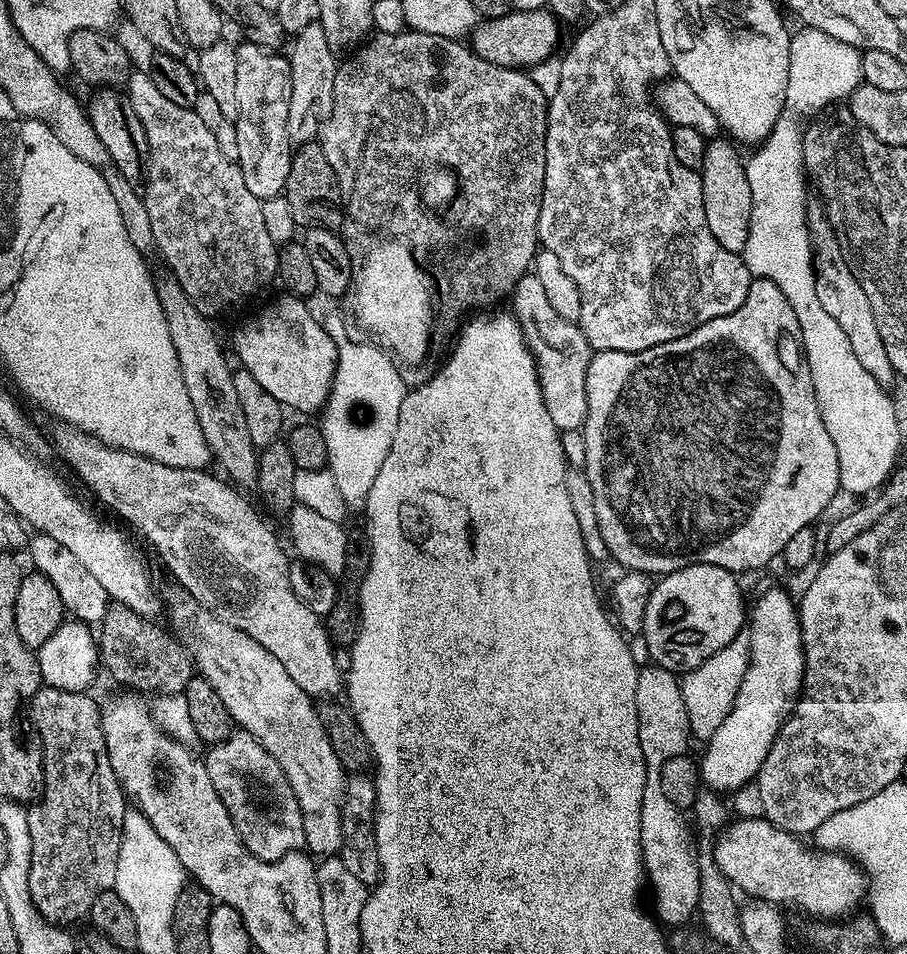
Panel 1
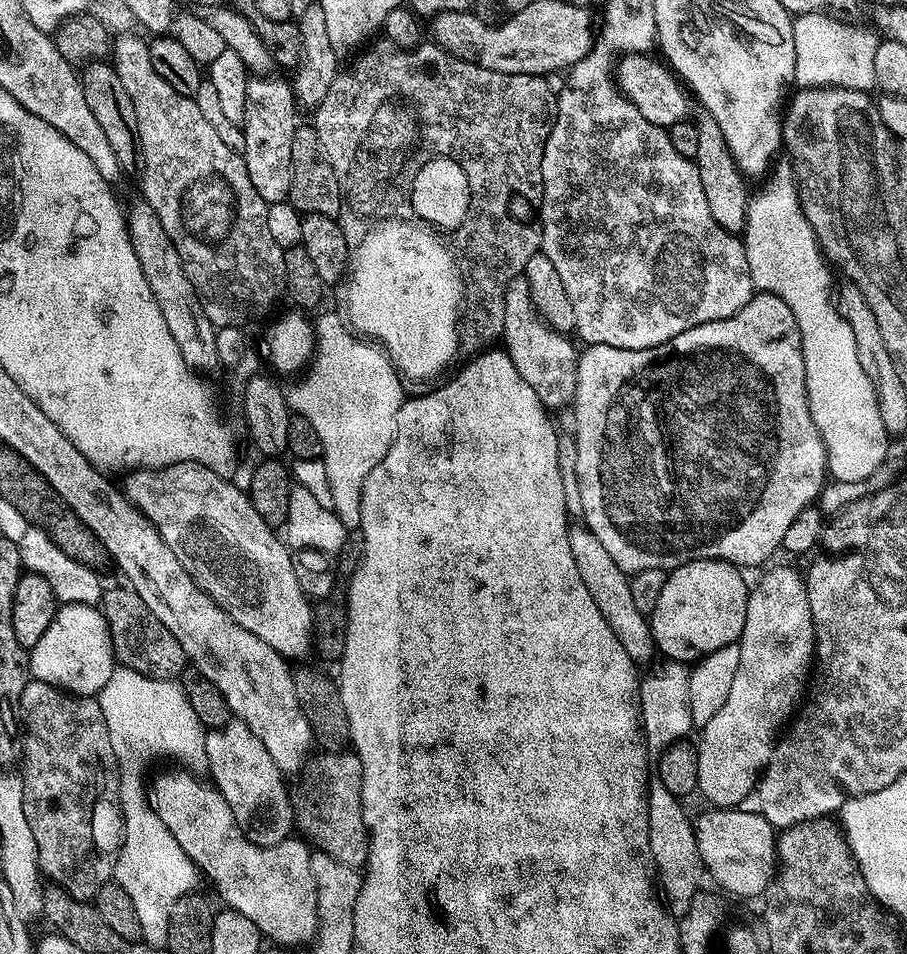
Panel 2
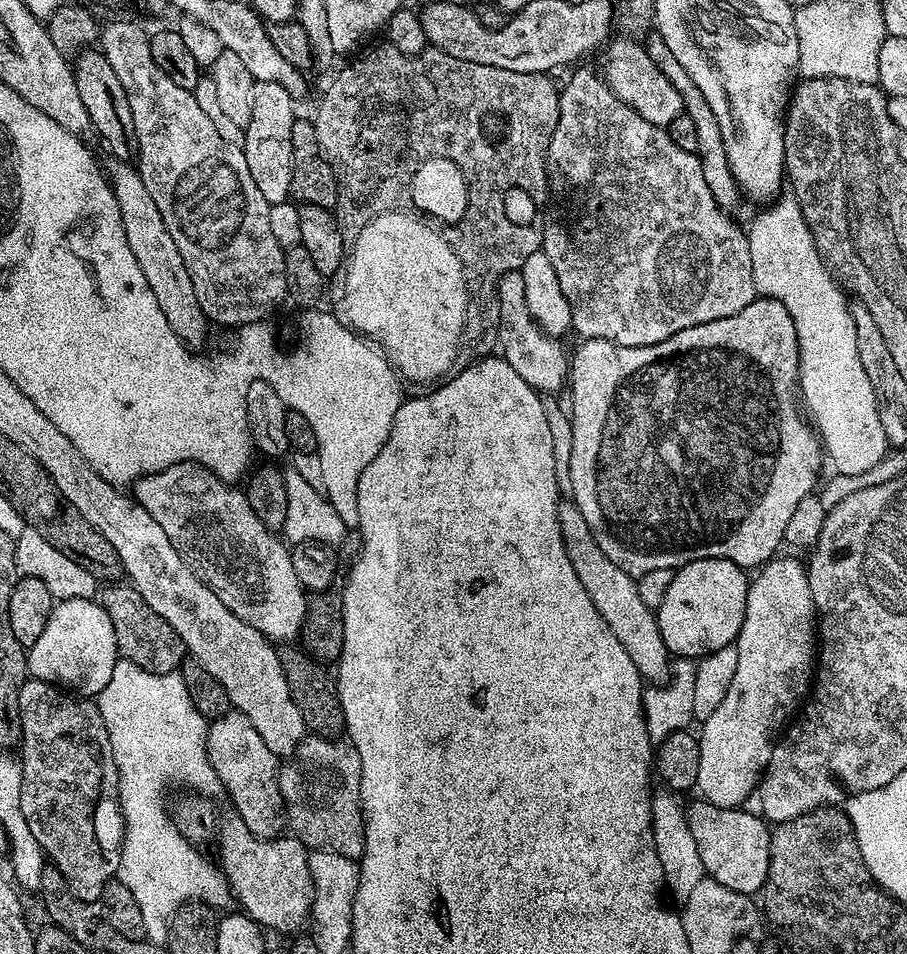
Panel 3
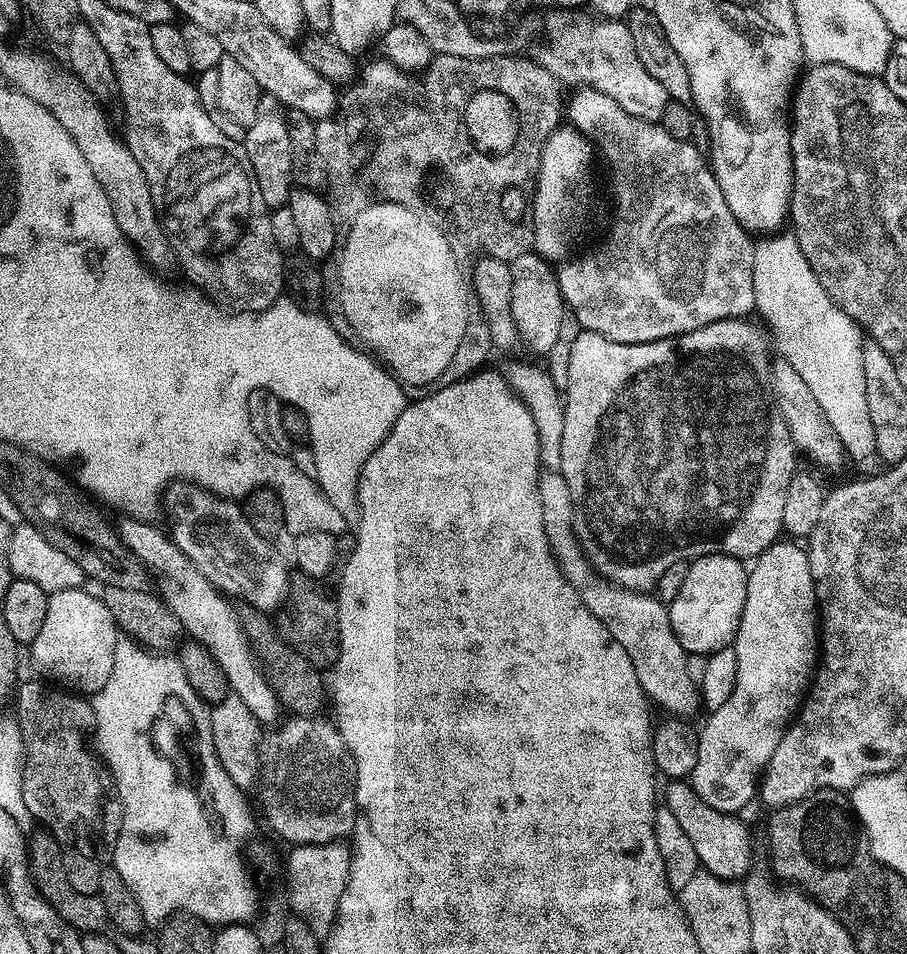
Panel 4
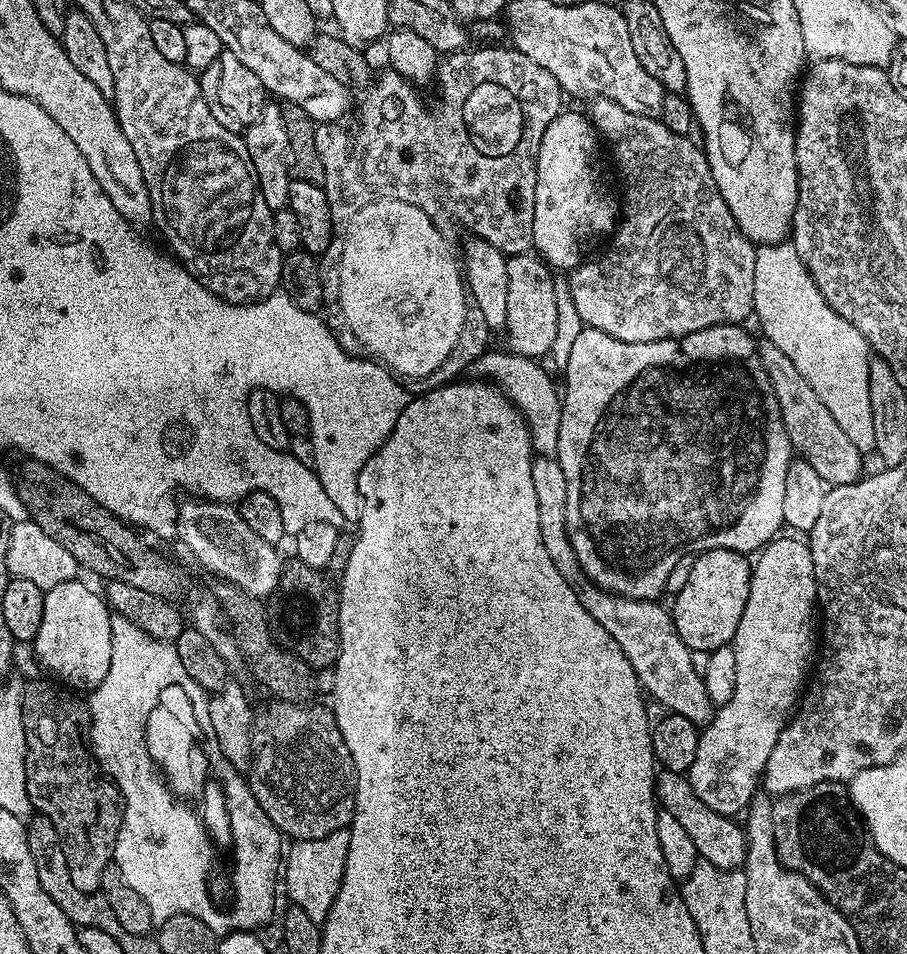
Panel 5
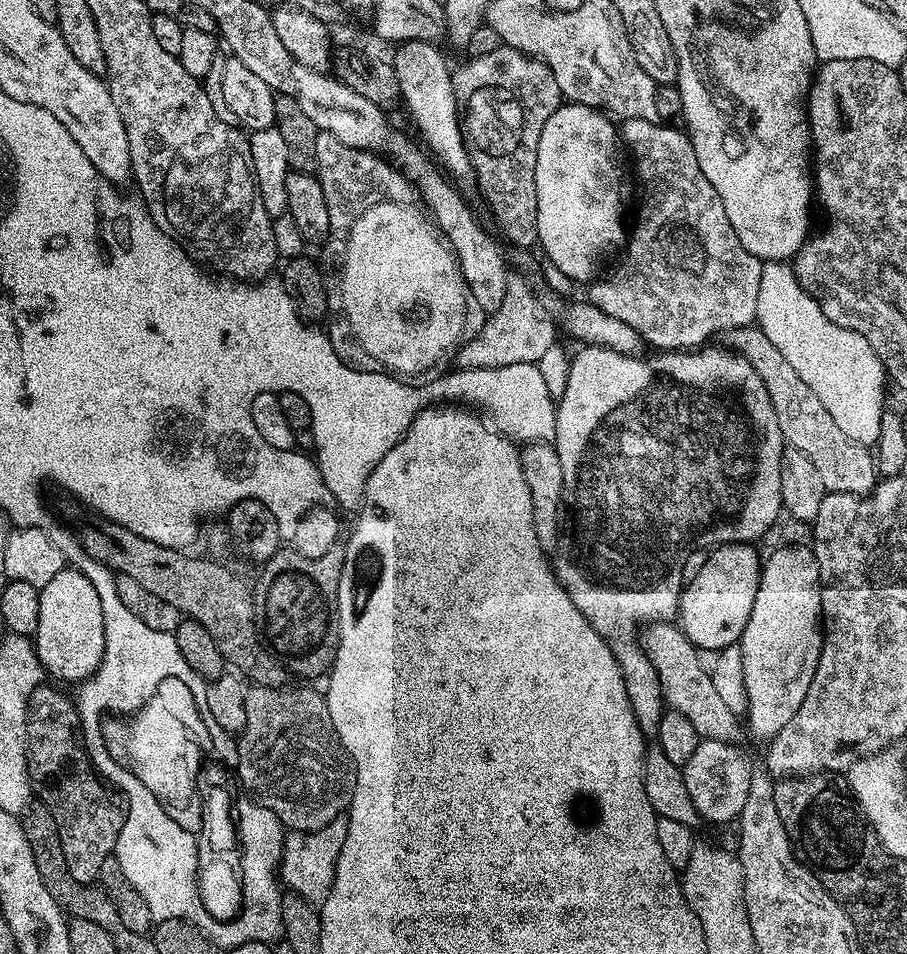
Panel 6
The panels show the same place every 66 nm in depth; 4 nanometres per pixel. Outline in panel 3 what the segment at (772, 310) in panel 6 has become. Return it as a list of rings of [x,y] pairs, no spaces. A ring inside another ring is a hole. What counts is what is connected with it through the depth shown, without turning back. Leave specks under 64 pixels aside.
[[[785,194],[777,204],[774,203],[761,207],[764,209],[753,218],[752,225],[747,225],[746,228],[752,281],[761,297],[777,300],[786,308],[786,314],[790,314],[800,355],[798,392],[802,397],[803,407],[812,411],[810,420],[822,441],[827,459],[828,456],[832,459],[833,466],[842,475],[860,476],[879,466],[884,451],[889,451],[890,445],[879,422],[874,390],[862,370],[861,359],[858,358],[855,324],[849,312],[849,303],[844,302],[845,293],[821,263],[795,196]]]

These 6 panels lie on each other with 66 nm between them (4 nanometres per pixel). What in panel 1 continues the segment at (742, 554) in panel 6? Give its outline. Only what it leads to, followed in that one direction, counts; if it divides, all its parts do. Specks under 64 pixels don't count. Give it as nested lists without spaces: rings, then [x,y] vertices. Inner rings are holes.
[[[691,564],[666,572],[653,583],[642,639],[651,663],[683,674],[702,666],[710,654],[718,654],[746,624],[746,606],[737,573],[722,566]]]

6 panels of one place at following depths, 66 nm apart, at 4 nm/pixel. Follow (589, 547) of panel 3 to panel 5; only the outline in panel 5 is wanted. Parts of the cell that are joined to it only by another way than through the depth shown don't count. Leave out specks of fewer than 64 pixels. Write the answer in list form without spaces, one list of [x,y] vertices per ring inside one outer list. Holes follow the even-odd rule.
[[[537,455],[532,461],[532,473],[534,495],[538,498],[538,530],[542,530],[542,546],[546,546],[550,562],[558,566],[558,574],[562,574],[568,585],[576,589],[582,606],[586,606],[588,613],[612,635],[614,642],[618,642],[622,654],[626,654],[630,666],[634,666],[641,689],[651,699],[653,696],[669,713],[682,714],[682,718],[690,718],[690,722],[697,726],[707,724],[714,715],[714,705],[710,694],[706,694],[703,675],[697,665],[696,668],[692,665],[692,649],[682,642],[674,626],[671,611],[665,605],[663,608],[660,602],[631,600],[597,588],[584,575],[574,554],[574,546],[570,544],[570,529],[566,526],[566,474],[562,474],[562,466],[554,458]]]

